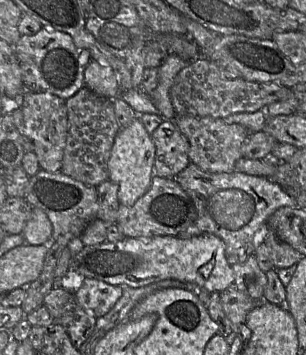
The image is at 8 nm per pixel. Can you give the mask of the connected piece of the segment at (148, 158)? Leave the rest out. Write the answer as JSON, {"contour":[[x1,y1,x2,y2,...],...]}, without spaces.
{"contour":[[140,117,116,135,109,160,109,180,117,186,119,201,122,205,131,206,150,188,154,173,155,144,151,134,145,129]]}

